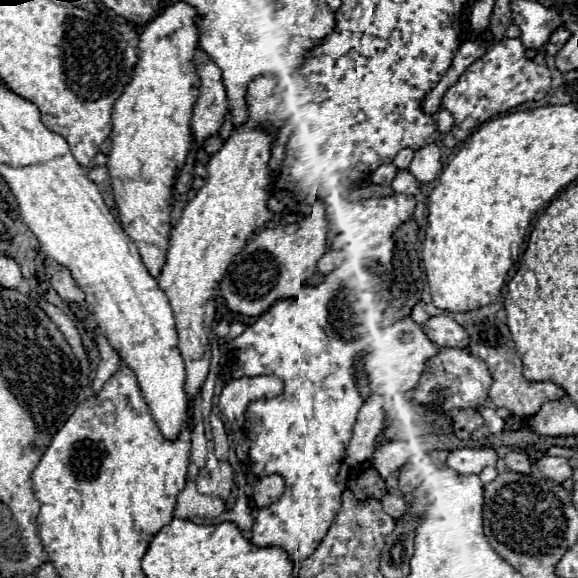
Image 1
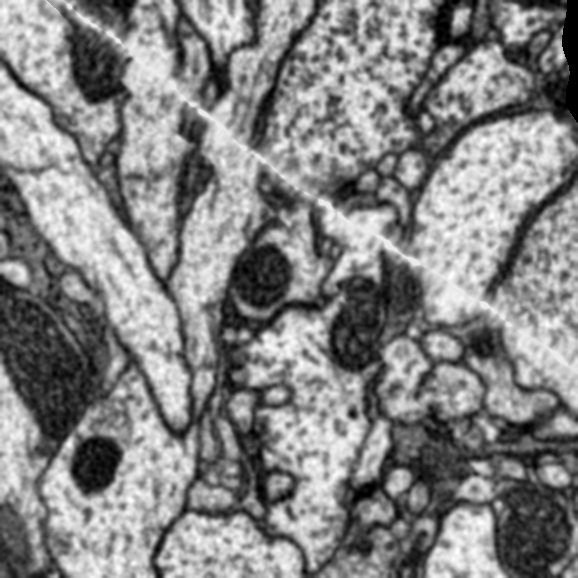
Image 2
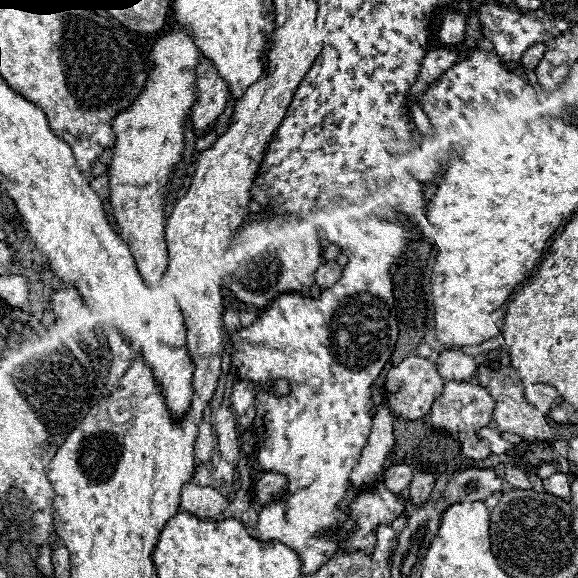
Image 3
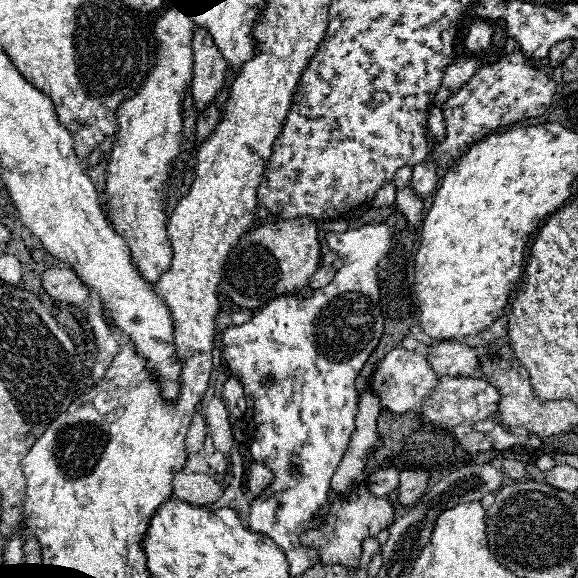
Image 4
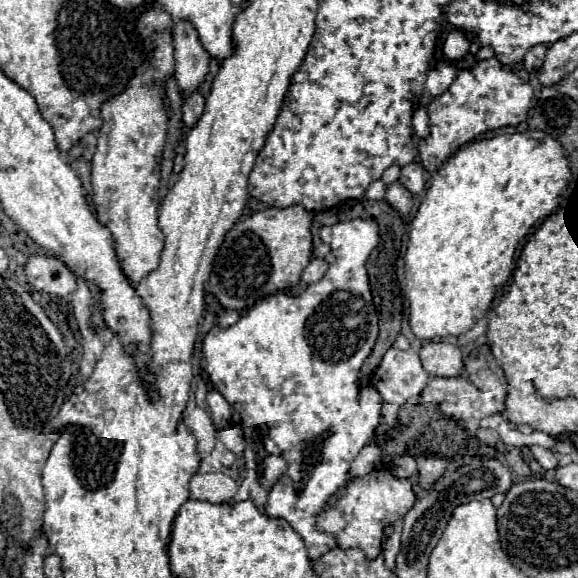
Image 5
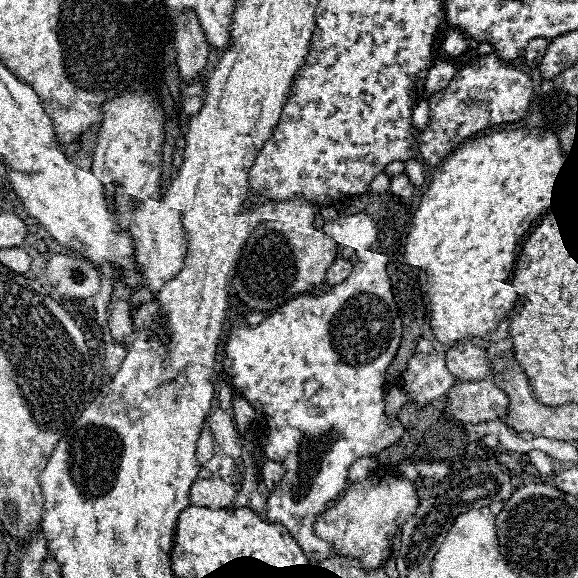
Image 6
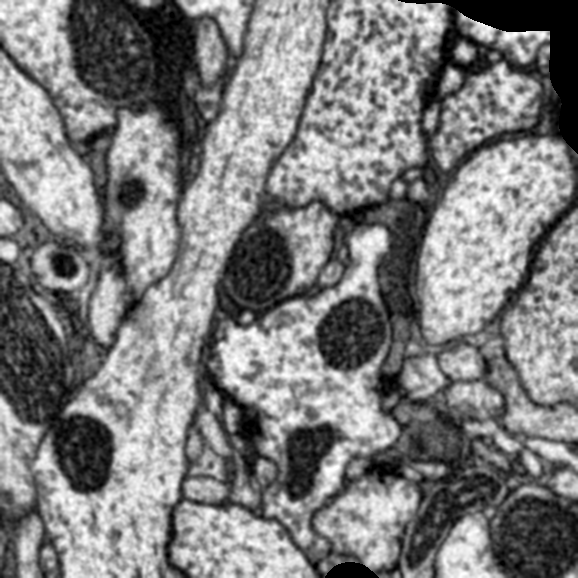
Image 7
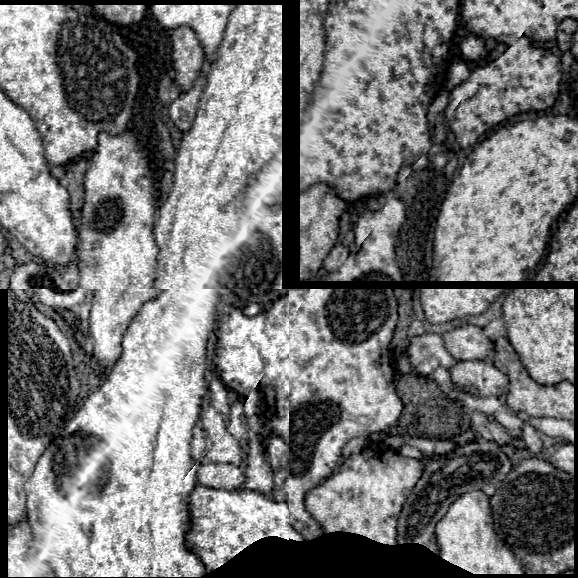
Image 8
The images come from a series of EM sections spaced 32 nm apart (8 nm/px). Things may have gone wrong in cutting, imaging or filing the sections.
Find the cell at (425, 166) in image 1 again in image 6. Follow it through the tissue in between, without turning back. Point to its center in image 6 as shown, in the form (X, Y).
(414, 169)

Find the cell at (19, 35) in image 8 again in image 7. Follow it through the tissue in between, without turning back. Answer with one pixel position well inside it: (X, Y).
(89, 51)

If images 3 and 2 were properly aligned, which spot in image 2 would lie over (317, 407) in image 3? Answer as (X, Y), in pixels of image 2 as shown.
(315, 411)

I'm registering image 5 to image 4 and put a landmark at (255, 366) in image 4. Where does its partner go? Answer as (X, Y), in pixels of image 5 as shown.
(239, 375)

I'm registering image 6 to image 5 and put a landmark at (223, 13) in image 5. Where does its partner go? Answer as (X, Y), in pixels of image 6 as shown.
(224, 7)

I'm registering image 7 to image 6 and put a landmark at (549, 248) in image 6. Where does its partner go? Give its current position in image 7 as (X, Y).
(563, 251)

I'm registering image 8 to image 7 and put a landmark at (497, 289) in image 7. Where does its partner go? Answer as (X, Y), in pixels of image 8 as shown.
(515, 266)

